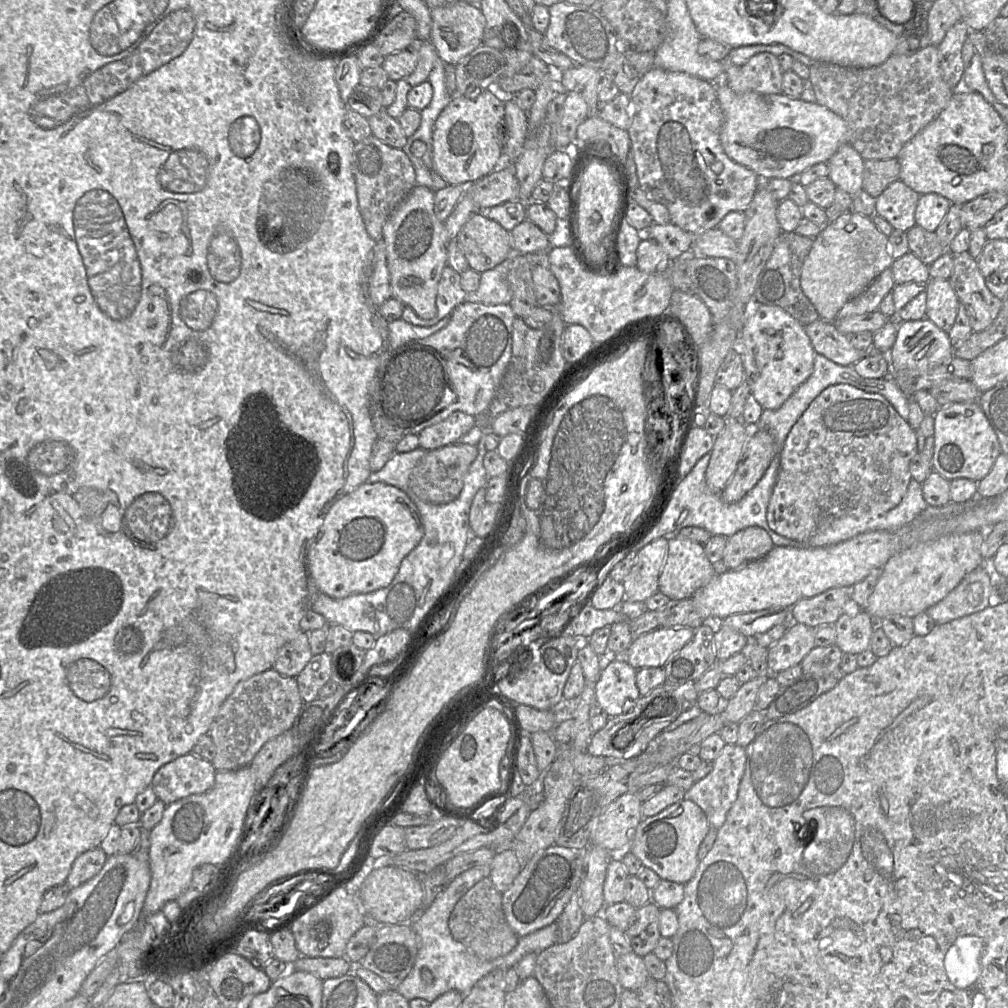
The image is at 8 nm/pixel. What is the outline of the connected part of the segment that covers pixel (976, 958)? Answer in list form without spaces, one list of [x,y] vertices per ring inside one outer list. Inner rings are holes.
[[[963,936],[948,949],[944,958],[948,980],[958,988],[972,986],[981,972],[981,944],[975,936]]]

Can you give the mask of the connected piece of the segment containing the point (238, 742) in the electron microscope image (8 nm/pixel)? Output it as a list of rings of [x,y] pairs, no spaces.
[[[274,669],[256,674],[239,682],[232,694],[222,704],[207,734],[216,746],[216,754],[211,761],[216,771],[237,770],[249,766],[261,747],[270,739],[288,731],[297,717],[303,700],[295,677],[280,674]]]

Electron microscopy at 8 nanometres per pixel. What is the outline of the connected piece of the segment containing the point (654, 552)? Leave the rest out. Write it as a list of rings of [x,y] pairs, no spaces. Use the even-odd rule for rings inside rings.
[[[660,537],[638,551],[635,562],[622,581],[625,600],[647,600],[658,591],[658,579],[664,564],[668,538]]]

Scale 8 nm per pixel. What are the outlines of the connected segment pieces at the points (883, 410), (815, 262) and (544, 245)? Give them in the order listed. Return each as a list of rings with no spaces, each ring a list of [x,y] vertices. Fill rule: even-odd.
[[[849,384],[828,386],[785,440],[767,523],[781,536],[804,541],[815,533],[821,513],[876,518],[903,499],[912,479],[910,462],[917,452],[916,430],[884,396]]]
[[[849,210],[843,212],[831,223],[825,224],[814,238],[812,247],[802,266],[801,289],[816,308],[819,319],[834,322],[839,310],[848,301],[863,293],[885,269],[891,268],[893,261],[888,237],[875,226],[871,217]]]
[[[527,218],[510,231],[514,253],[547,253],[551,238]]]

